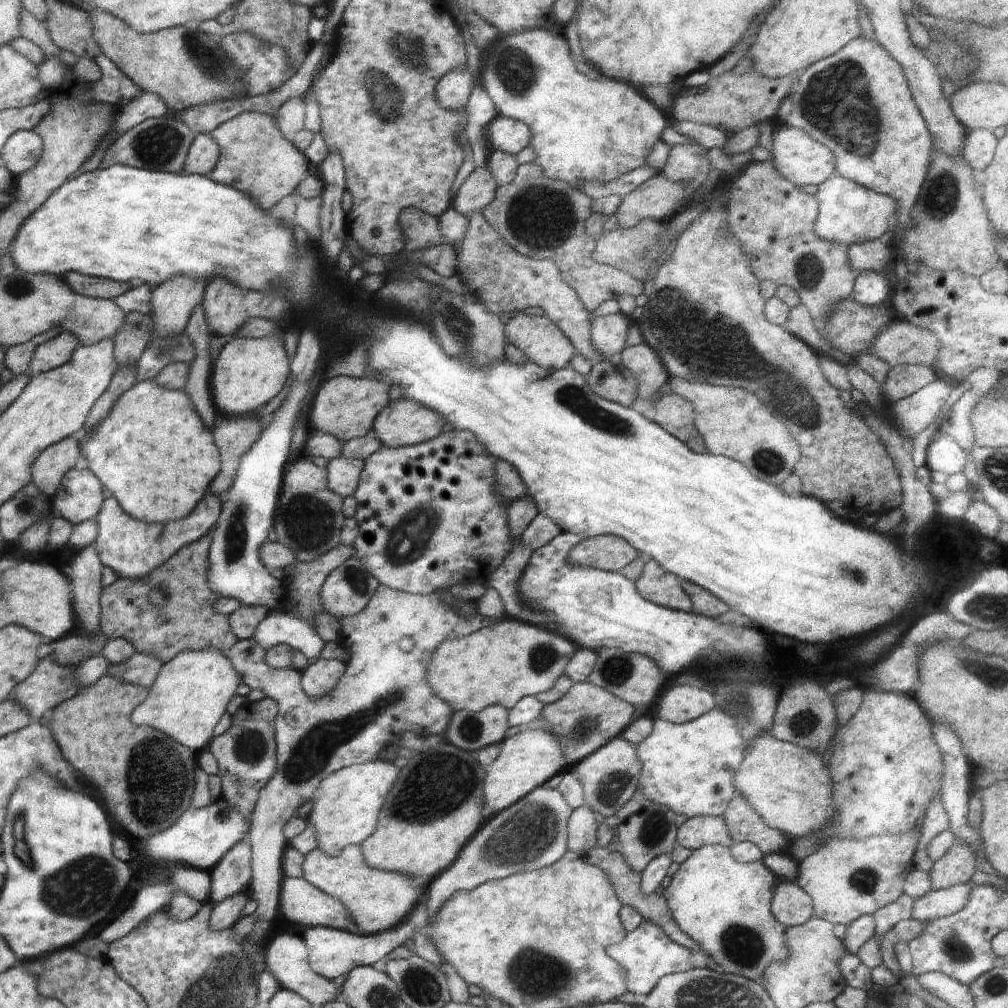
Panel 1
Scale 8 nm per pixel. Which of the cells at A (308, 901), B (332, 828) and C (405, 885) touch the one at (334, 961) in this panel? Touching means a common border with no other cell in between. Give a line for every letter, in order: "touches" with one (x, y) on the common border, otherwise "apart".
A: touches (330, 927)
B: apart
C: touches (392, 926)

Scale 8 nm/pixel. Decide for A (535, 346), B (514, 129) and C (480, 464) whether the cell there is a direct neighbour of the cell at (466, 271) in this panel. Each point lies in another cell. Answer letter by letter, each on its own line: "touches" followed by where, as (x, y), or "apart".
A: touches (562, 332)
B: apart
C: apart

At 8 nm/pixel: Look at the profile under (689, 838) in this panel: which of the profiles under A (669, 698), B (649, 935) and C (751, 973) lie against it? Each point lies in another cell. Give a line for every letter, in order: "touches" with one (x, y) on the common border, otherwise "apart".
A: apart
B: apart
C: touches (712, 844)

